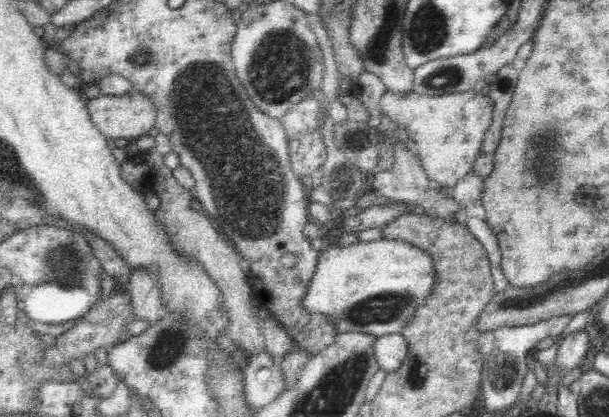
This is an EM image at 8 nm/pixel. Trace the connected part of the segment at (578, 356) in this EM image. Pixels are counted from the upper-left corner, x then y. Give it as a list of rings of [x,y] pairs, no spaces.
[[[588,328],[567,335],[558,348],[554,366],[558,365],[564,374],[572,372],[586,358],[590,342]]]

